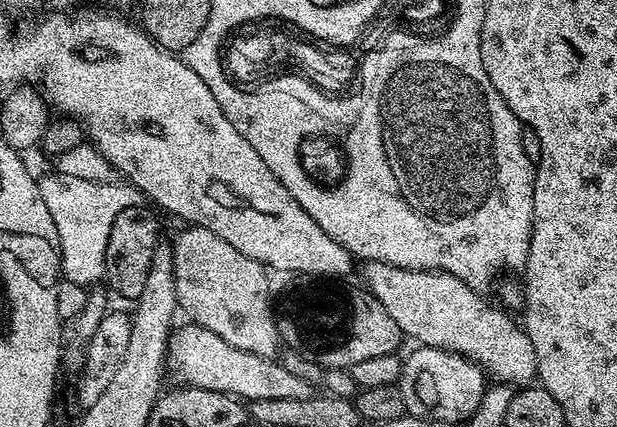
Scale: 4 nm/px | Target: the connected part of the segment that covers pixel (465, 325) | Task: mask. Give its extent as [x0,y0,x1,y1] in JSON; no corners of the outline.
[361,260,537,386]

